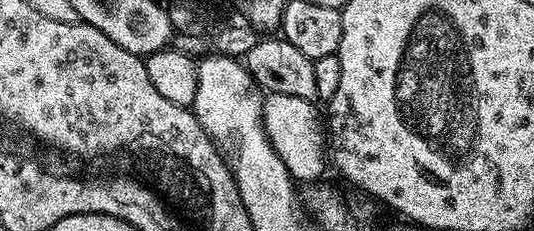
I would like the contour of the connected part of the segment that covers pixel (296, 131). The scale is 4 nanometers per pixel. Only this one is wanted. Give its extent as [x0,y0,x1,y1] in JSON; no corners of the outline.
[263,94,327,183]

